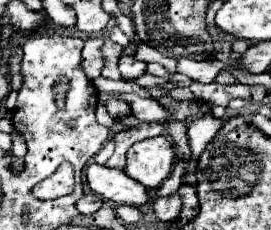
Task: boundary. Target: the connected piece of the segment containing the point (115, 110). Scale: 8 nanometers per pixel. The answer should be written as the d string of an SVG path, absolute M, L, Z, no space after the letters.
M111 98L105 106L107 106L107 112L111 114L113 120L121 120L121 118L129 116L129 112L131 112L129 104L125 104L125 102L121 102L121 100L115 100L115 98Z

